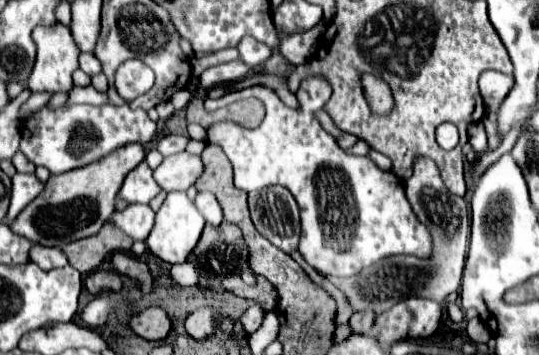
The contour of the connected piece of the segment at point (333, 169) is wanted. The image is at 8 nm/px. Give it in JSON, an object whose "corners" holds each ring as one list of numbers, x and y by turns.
{"corners":[[311,75,311,77,303,79,297,89,297,99,301,105,299,111,283,105,279,101,279,97,263,85,233,91,219,99,205,99,207,111,215,111,219,107,225,107,233,101,247,99,247,97,261,99,267,109,265,119,259,127,245,129,231,121,221,127,211,125,207,129,209,139,213,143,217,143,229,157,229,161,233,165,235,187,239,187,243,191,255,191,255,189,263,189,269,185,283,185,291,191,291,195,295,197,295,201,299,205,299,211,301,211,299,253,303,255,303,259,307,263,311,263,311,267,315,267,319,271,327,271,337,277,349,277,349,275,357,275,361,269,365,269,389,255,415,255,421,259,429,259,431,235,429,235,427,227,413,213,413,209,405,197,403,183,397,179,397,175,393,171,381,171,369,157,353,157,353,155,345,153,335,143,335,139,331,135,327,135,327,131,323,131,323,127,319,127,313,113,319,111,329,101,331,94,331,85,327,83,327,79]]}

